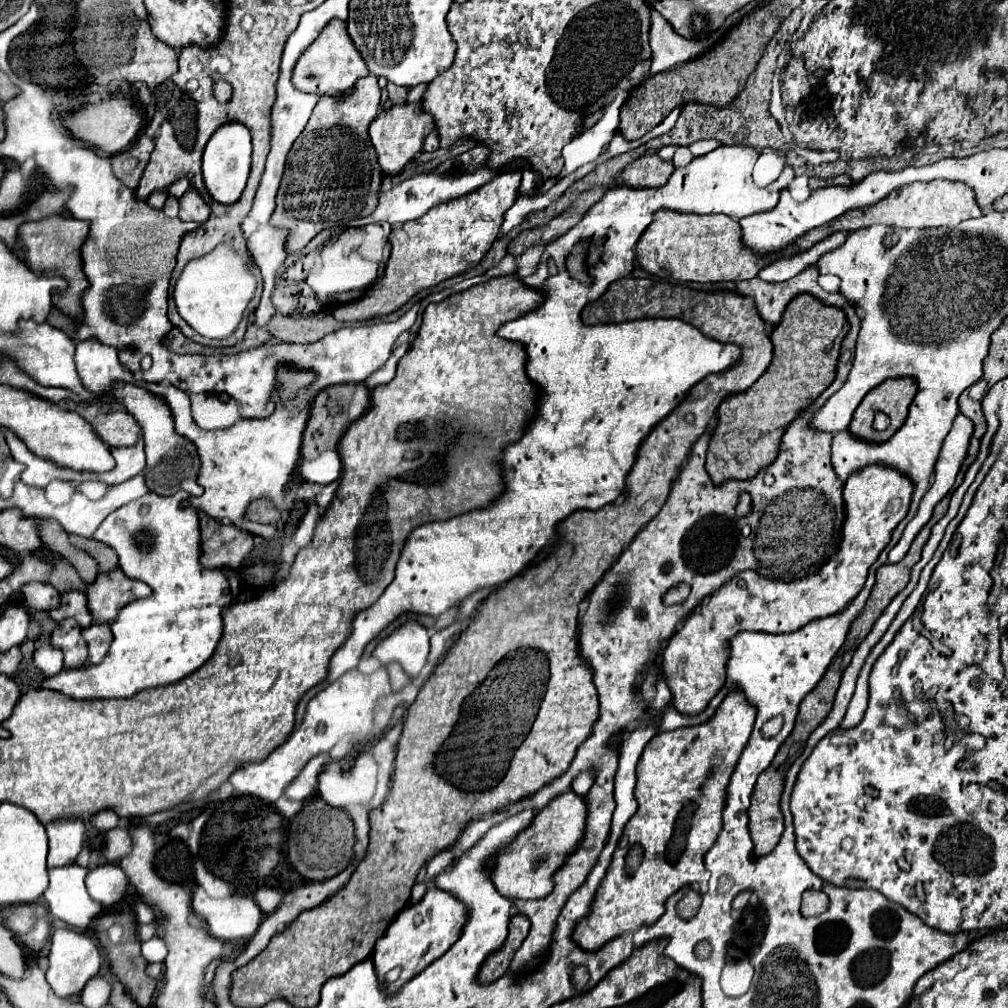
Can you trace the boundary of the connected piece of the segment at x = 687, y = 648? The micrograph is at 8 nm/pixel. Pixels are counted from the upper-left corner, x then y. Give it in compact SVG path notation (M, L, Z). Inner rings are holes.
M869 465L857 473L853 473L845 485L843 485L843 499L847 507L847 519L843 525L843 539L837 551L837 559L825 563L825 567L819 569L819 573L807 575L803 579L795 579L791 583L775 581L761 577L757 571L741 571L735 575L731 581L727 581L719 591L715 591L705 605L699 605L683 623L683 627L669 639L667 647L661 653L661 663L647 667L647 675L639 679L639 687L643 681L653 675L653 677L665 677L665 683L669 685L669 691L673 695L673 705L679 707L679 713L683 715L699 715L705 711L709 701L717 695L717 691L725 685L727 673L725 665L729 659L729 643L731 639L741 633L741 631L763 631L763 633L793 633L801 627L805 627L813 619L829 617L841 613L851 599L863 589L863 583L867 581L869 567L877 561L879 553L887 547L891 541L893 529L899 525L899 521L907 515L909 503L911 503L911 481L903 477L899 471L889 469L889 467L879 467L879 465Z

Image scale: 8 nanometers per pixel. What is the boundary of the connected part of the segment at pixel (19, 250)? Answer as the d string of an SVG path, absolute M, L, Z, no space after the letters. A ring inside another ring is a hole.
M47 217L43 221L31 221L31 223L23 223L23 227L17 233L19 243L15 245L13 253L25 261L33 271L53 271L57 269L69 283L69 297L67 303L71 303L69 307L61 307L65 313L69 315L77 315L77 309L81 307L79 303L79 295L87 289L87 277L81 269L81 245L87 237L87 221L81 219L73 219L73 217ZM55 237L57 237L57 267L55 267ZM79 303L79 305L77 305Z

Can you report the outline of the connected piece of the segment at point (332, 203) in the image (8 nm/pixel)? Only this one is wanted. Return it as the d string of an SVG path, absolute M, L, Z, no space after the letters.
M367 75L359 79L349 93L341 97L323 95L319 103L315 105L307 127L303 129L299 139L293 143L293 149L289 151L287 167L285 167L283 181L277 193L277 209L271 217L273 225L289 229L287 253L299 253L319 231L345 225L347 221L353 221L359 217L367 217L377 207L383 173L377 163L377 153L373 149L367 129L369 129L369 123L377 117L379 99L381 99L381 91L377 85L377 77Z

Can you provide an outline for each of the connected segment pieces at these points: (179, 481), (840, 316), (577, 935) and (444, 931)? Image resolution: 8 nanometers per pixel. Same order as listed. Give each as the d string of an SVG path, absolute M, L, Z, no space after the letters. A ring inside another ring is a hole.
M117 383L109 395L119 399L127 407L127 411L131 411L131 415L137 419L137 423L143 429L145 455L147 455L145 481L147 481L149 491L153 491L157 495L171 495L171 493L177 493L183 489L195 497L203 495L203 487L197 485L197 471L199 471L197 449L185 437L175 435L173 417L171 417L169 407L165 405L165 401L141 387L125 385L125 383Z
M807 293L797 295L787 305L781 323L771 333L773 359L767 371L747 391L727 397L719 407L719 413L717 413L719 421L713 431L709 451L707 451L707 473L715 485L723 483L725 479L751 479L757 475L759 469L767 467L775 459L775 455L779 453L781 435L785 433L787 425L797 417L801 409L811 405L835 379L839 347L847 331L849 331L849 323L847 323L845 313L837 307L829 307L821 303L813 295L807 295Z
M731 691L717 709L715 717L707 723L699 727L661 731L647 743L637 763L635 799L639 803L639 809L623 829L623 835L613 853L613 861L591 901L589 915L583 917L573 931L573 941L581 945L581 949L597 951L607 941L623 933L635 931L641 925L655 923L655 919L659 919L665 911L665 901L685 885L699 883L701 891L705 891L709 871L703 865L703 857L713 847L721 831L727 785L735 763L739 761L739 755L753 731L755 713L755 707L751 707L739 691Z
M431 887L423 895L423 899L415 905L405 907L397 917L395 923L385 931L385 935L379 939L373 951L373 963L377 969L377 975L381 981L385 981L385 975L399 967L401 975L395 983L389 983L389 991L397 991L403 983L407 983L411 977L415 977L419 971L423 971L427 965L431 965L439 955L443 955L459 937L463 931L463 925L469 919L467 907L451 893Z

